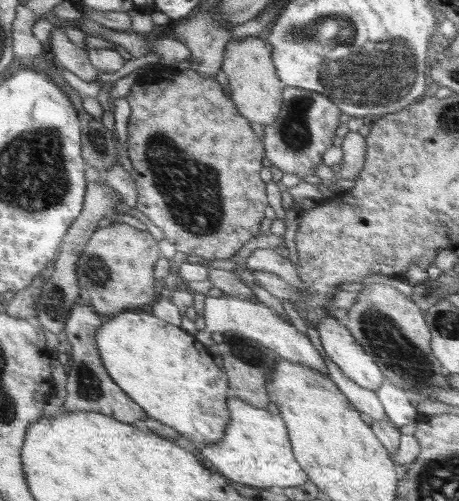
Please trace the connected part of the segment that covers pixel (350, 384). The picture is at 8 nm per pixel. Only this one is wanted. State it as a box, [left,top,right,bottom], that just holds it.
[318,349,388,420]

